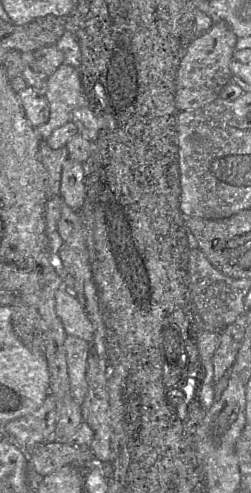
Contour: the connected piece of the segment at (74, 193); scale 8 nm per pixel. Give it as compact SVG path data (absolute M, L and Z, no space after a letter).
M68 158L62 167L60 195L74 211L81 212L86 199L83 164Z

